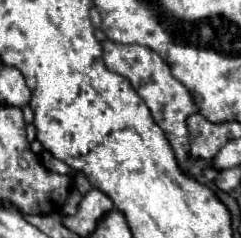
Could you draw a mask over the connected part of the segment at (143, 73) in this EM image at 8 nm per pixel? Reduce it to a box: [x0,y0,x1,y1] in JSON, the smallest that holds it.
[102,41,196,165]

